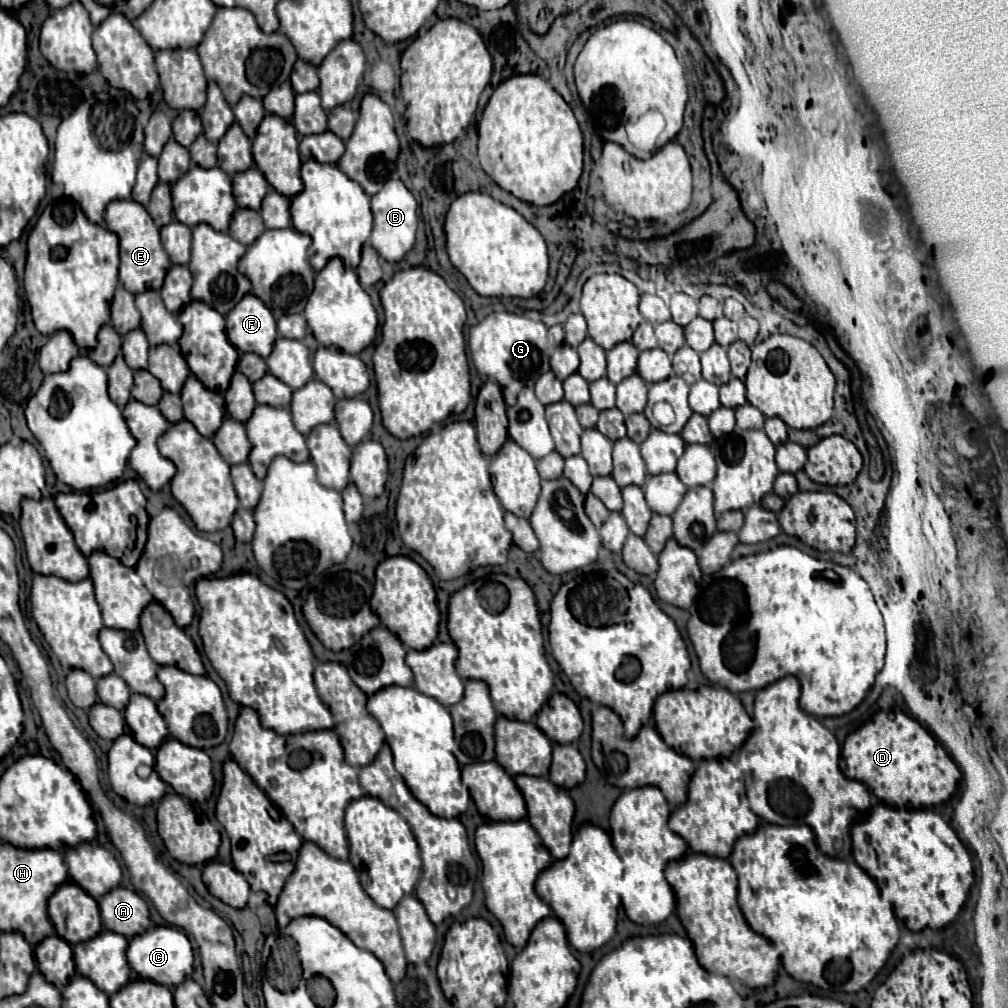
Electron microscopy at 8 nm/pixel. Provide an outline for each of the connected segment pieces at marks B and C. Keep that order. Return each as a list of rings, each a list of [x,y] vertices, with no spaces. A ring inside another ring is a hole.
[[[388,180],[384,188],[372,196],[372,212],[374,212],[374,228],[370,230],[370,242],[374,250],[388,262],[400,262],[404,254],[414,246],[416,228],[418,228],[418,202],[412,192],[398,180]]]
[[[154,926],[146,930],[146,934],[138,934],[138,938],[132,938],[126,950],[126,958],[140,978],[154,980],[168,988],[174,988],[184,982],[192,974],[194,964],[194,952],[188,936],[170,926]]]

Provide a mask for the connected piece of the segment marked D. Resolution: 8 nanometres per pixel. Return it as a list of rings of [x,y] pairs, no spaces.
[[[880,710],[870,722],[848,734],[840,766],[846,766],[846,778],[862,782],[878,800],[894,808],[928,808],[946,802],[962,778],[940,742],[900,710]]]

